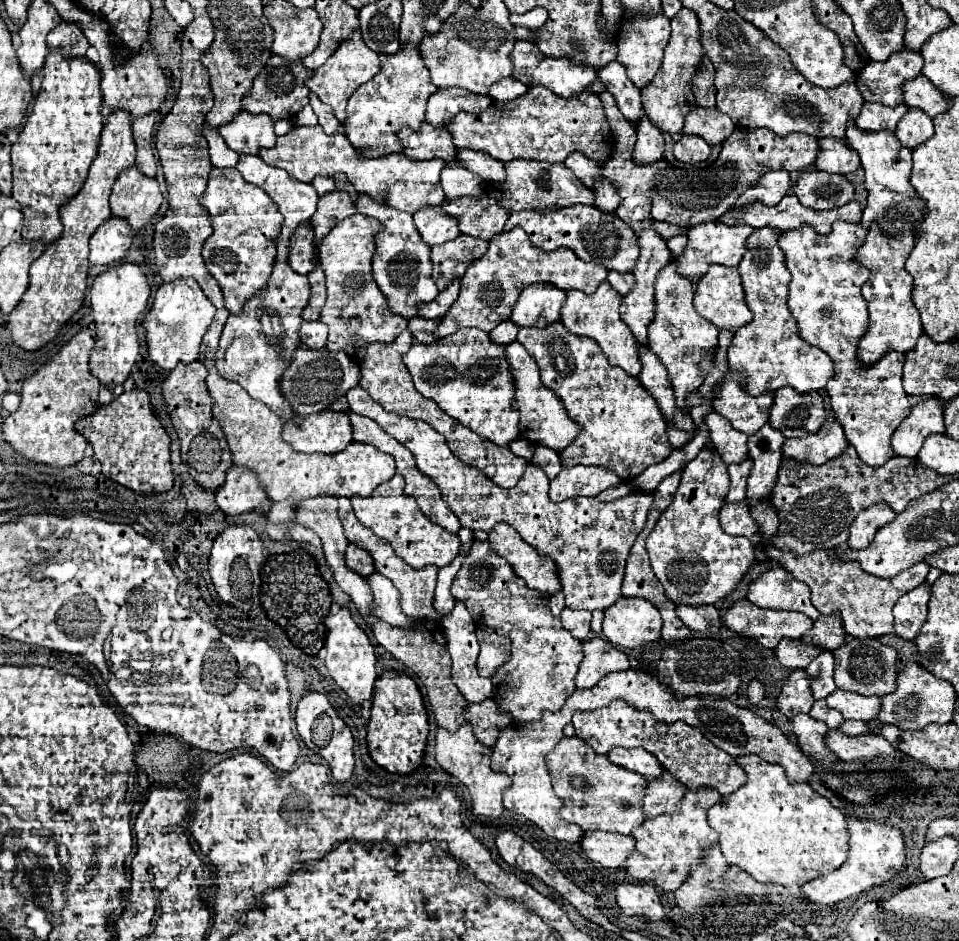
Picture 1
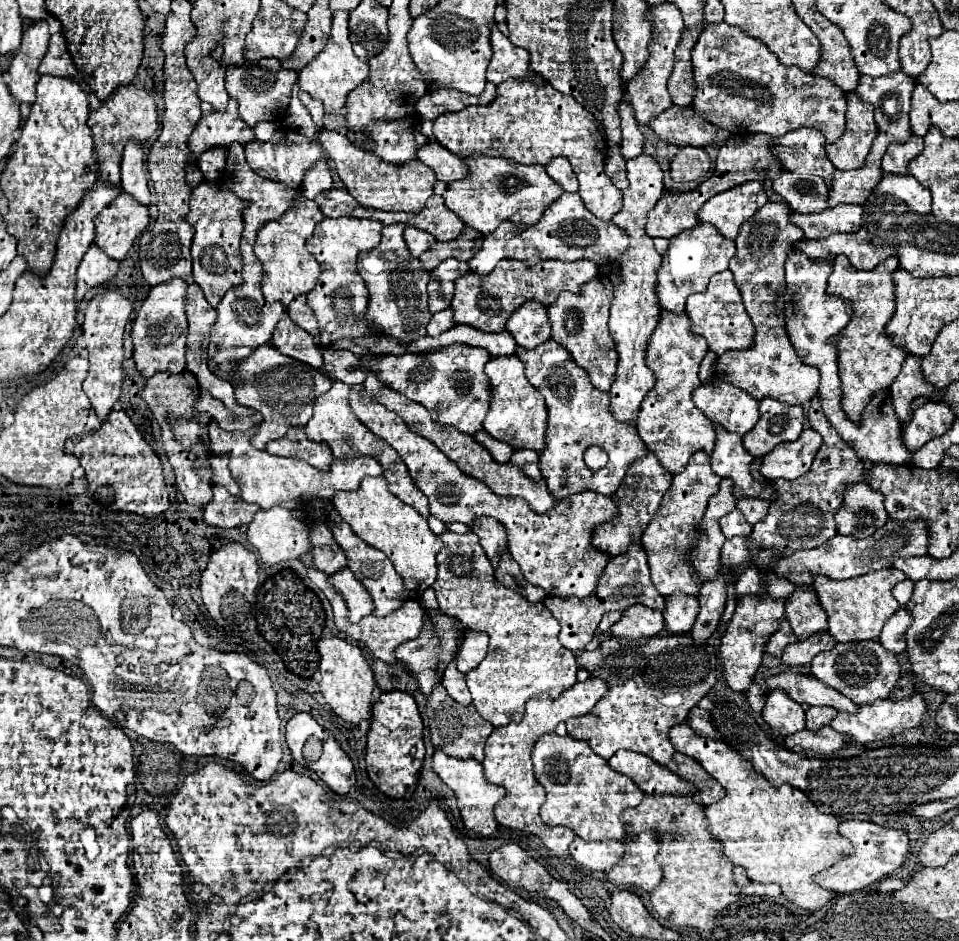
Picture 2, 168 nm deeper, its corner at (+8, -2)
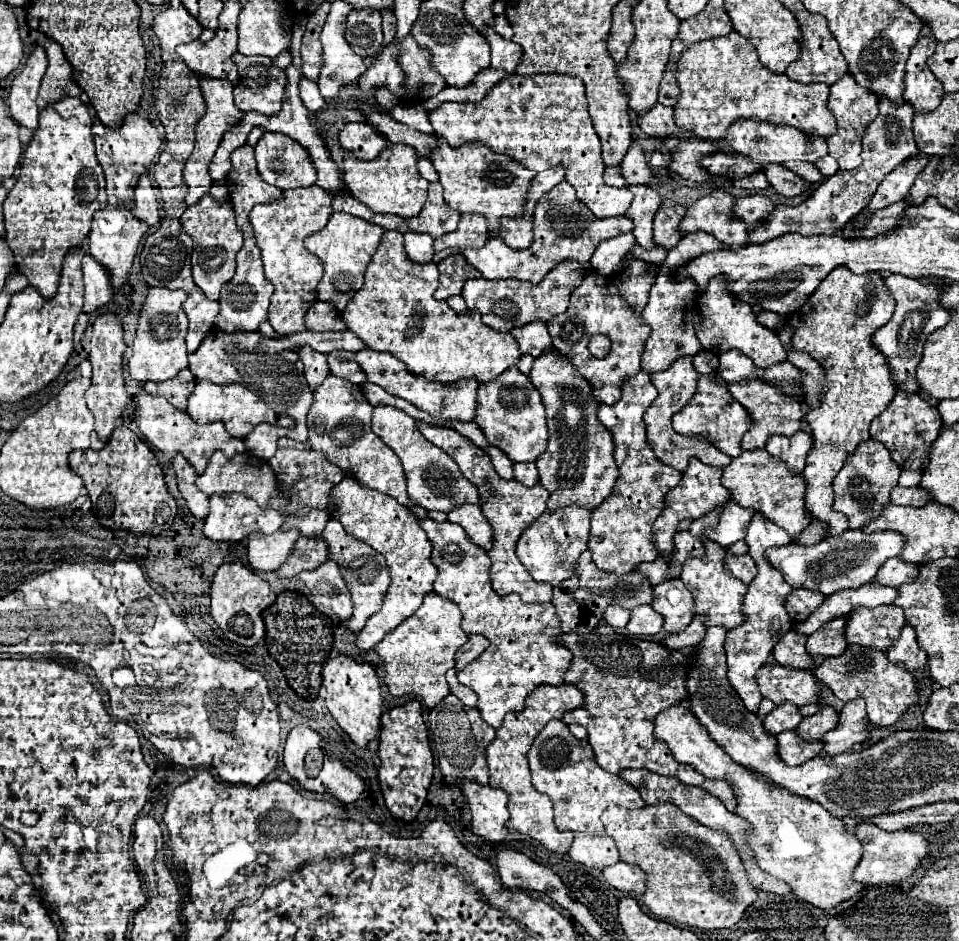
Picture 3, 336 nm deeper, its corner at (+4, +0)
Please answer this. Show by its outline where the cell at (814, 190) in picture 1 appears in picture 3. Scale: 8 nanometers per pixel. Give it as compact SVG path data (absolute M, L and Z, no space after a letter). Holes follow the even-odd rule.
M778 163L766 165L764 175L768 177L770 185L784 197L796 197L796 195L802 195L810 189L810 185L806 185L806 181L802 181L798 175L794 175L792 171L784 169Z

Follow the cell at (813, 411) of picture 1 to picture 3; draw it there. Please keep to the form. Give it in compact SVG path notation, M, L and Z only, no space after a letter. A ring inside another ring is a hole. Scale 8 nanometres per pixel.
M744 379L744 381L736 381L736 383L726 383L728 391L732 393L732 397L748 411L750 415L750 429L748 433L742 437L742 449L756 449L756 447L764 447L768 437L778 433L778 435L794 435L800 425L802 425L802 405L786 395L782 395L774 385L768 385L760 379Z

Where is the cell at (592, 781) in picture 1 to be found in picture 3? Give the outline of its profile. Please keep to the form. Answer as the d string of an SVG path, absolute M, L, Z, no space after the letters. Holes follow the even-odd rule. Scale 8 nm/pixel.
M550 721L532 741L532 747L528 751L528 763L532 771L532 785L538 793L544 793L554 803L554 821L560 831L580 831L580 833L592 833L602 835L604 833L604 819L610 817L618 806L610 803L620 803L630 811L636 811L638 807L644 807L640 793L622 781L618 775L606 773L600 765L594 761L594 753L588 743L578 741L564 721Z

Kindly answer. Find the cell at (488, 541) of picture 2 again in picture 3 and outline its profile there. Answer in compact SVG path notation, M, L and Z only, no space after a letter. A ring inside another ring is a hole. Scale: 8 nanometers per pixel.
M470 503L460 505L452 511L448 511L446 517L448 517L450 523L460 525L474 545L478 545L482 549L490 549L492 531L490 531L488 521L482 517L482 511L480 511L478 505L470 505Z

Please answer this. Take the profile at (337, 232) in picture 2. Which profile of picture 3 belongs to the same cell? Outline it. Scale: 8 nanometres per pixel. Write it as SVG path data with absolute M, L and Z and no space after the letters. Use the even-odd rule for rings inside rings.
M334 211L330 215L328 225L322 231L306 237L306 241L304 241L306 249L310 253L318 255L318 259L322 261L322 267L324 267L324 275L316 289L320 301L332 303L340 311L346 307L346 301L350 301L350 297L354 297L354 293L362 287L364 271L380 245L382 233L384 231L378 229L378 225L372 225L372 223L368 223L360 217L348 215L348 213Z

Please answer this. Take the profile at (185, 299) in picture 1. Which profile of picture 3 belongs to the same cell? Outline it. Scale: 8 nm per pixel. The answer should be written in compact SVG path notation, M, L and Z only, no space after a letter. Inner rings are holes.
M152 287L146 295L146 301L140 311L138 331L132 345L132 357L128 363L128 373L132 379L146 383L146 381L166 381L176 377L176 373L184 367L188 367L188 351L186 351L186 331L188 321L186 313L182 309L182 303L186 301L184 291L170 291L166 287Z

